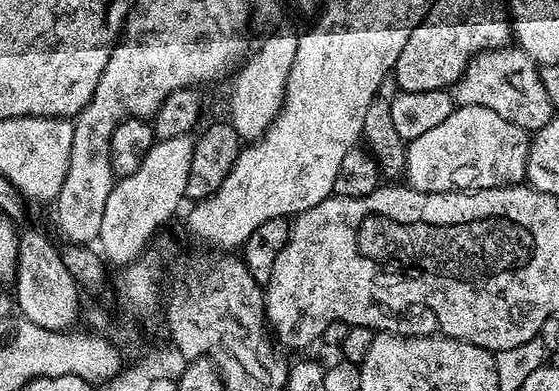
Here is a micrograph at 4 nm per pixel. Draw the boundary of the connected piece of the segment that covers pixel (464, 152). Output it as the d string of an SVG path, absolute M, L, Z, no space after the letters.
M465 105L456 106L453 113L449 113L449 117L445 117L445 121L441 121L441 125L436 125L433 129L429 129L425 133L421 133L421 137L410 140L407 143L407 160L405 161L405 183L406 186L412 187L415 191L424 191L425 193L441 193L442 191L476 191L477 189L489 189L490 187L502 187L504 185L519 185L524 182L527 173L527 151L531 147L531 141L529 138L529 132L525 128L519 128L517 125L513 125L510 121L505 121L504 118L498 113L493 113L492 109L483 108L481 105Z

